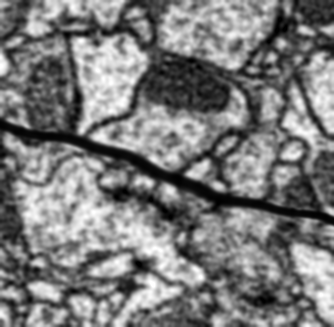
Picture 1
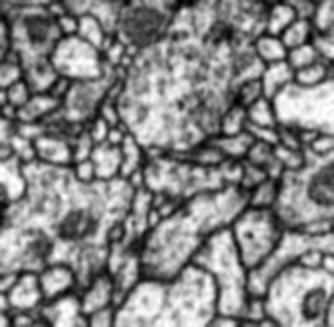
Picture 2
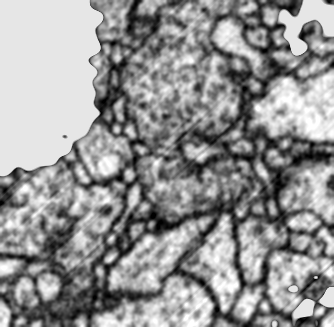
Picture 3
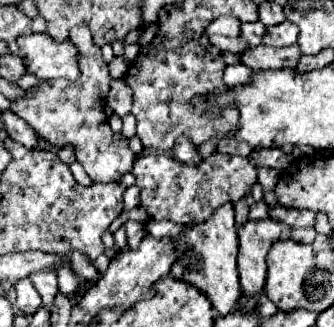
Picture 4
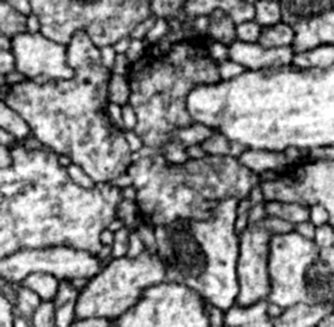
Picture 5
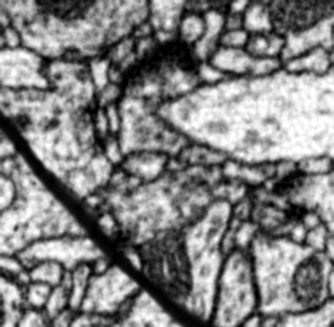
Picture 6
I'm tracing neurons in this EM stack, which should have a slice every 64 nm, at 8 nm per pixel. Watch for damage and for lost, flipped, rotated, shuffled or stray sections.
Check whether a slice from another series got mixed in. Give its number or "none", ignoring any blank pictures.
1

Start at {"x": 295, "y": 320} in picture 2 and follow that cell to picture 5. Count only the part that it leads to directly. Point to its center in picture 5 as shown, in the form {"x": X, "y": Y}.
{"x": 300, "y": 272}

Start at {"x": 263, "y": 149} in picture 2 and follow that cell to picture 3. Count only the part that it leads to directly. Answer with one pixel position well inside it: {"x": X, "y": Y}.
{"x": 245, "y": 148}

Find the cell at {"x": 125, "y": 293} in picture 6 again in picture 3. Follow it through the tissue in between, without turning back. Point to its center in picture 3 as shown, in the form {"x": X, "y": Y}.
{"x": 155, "y": 256}

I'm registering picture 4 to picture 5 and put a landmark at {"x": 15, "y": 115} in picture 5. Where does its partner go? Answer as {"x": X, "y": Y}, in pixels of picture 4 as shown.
{"x": 15, "y": 115}

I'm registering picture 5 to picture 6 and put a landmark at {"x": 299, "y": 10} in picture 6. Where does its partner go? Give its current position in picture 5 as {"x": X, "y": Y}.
{"x": 306, "y": 3}

